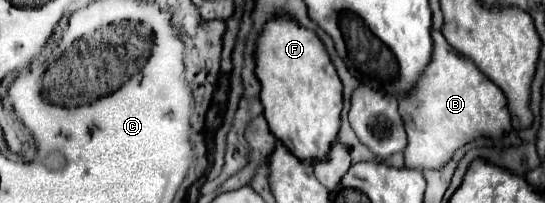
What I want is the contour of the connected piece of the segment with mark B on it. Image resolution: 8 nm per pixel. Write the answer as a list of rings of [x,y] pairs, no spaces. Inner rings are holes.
[[[433,28],[431,36],[433,52],[429,64],[417,84],[407,94],[399,96],[399,114],[407,132],[407,146],[403,150],[405,166],[421,166],[421,170],[439,170],[457,148],[475,136],[499,138],[503,132],[511,130],[511,116],[503,92],[487,80],[469,58],[453,50],[439,30]]]

